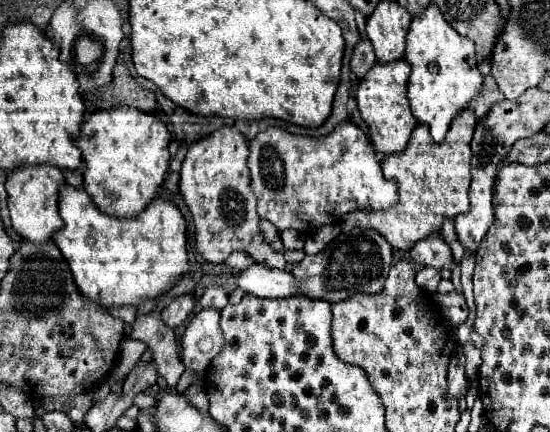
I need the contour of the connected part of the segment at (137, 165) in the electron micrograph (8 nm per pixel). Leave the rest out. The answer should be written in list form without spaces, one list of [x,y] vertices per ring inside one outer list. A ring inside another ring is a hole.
[[[125,105],[91,113],[75,139],[75,145],[83,153],[85,191],[107,215],[131,217],[139,213],[157,195],[165,179],[171,159],[169,141],[171,133],[167,125],[153,113],[143,113]]]

